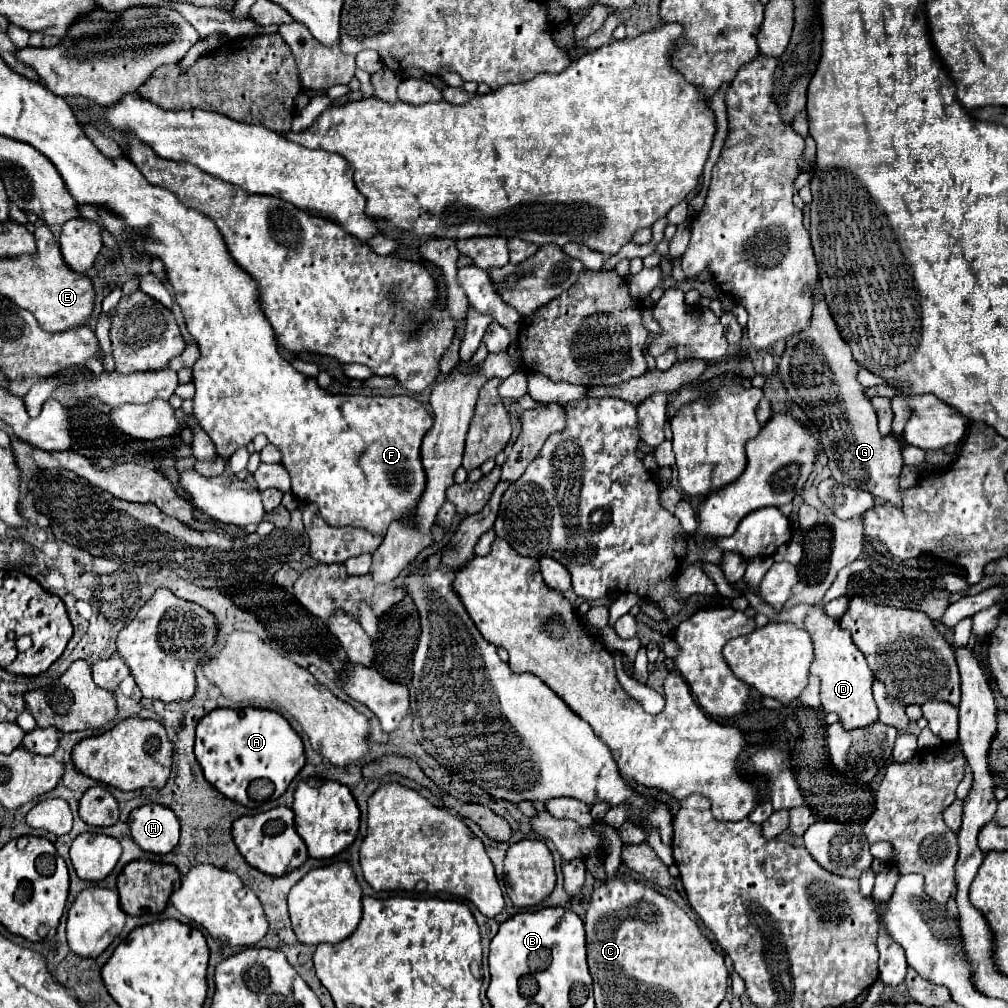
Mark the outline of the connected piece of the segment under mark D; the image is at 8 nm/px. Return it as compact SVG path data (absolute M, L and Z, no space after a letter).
M811 606L803 624L805 624L805 630L811 634L811 640L815 646L815 660L811 664L811 674L819 676L821 680L821 704L825 712L837 712L841 724L847 730L873 724L879 714L873 700L873 692L871 692L873 672L867 666L863 654L853 644L851 632L841 630L839 622L827 616L823 606Z

